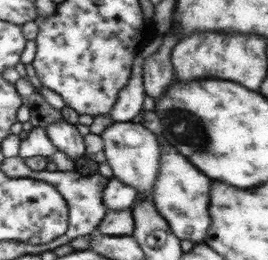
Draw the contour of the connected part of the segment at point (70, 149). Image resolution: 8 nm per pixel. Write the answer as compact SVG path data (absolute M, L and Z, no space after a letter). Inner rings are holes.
M58 121L58 123L52 123L46 129L50 139L58 147L58 151L66 153L75 162L86 157L85 135L80 135L80 131L76 129L74 124Z

